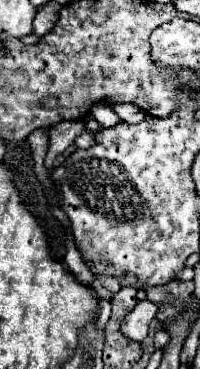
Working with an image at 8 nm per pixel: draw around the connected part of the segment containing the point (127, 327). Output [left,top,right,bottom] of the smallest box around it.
[120,300,158,342]

